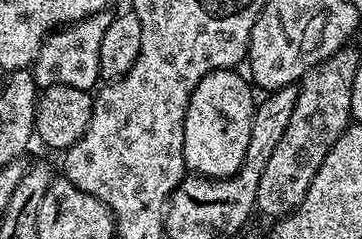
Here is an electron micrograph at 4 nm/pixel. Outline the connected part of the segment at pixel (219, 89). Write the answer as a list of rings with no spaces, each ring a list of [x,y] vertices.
[[[220,68],[207,74],[199,86],[195,86],[187,102],[183,122],[183,158],[190,173],[209,176],[212,180],[225,180],[243,166],[247,142],[251,142],[255,88],[239,73],[231,68]]]

